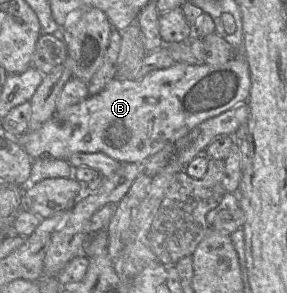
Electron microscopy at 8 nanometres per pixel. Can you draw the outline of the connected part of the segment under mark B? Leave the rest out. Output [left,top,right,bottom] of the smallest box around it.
[17,50,250,164]

